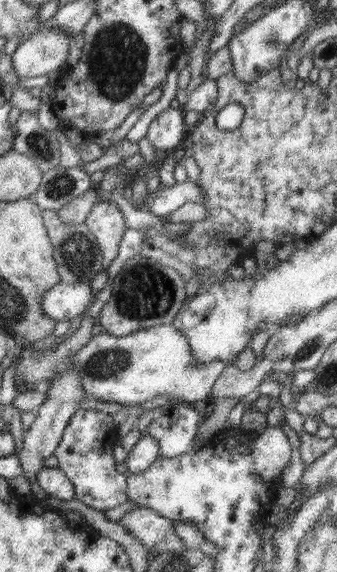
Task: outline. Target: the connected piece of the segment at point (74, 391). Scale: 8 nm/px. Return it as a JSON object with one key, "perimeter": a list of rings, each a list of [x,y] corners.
{"perimeter":[[[69,367],[61,375],[54,376],[52,384],[48,385],[45,389],[48,392],[48,397],[38,408],[38,417],[35,418],[28,431],[25,431],[21,451],[17,454],[23,476],[30,482],[30,491],[40,501],[47,496],[47,493],[40,487],[37,481],[37,473],[45,467],[44,461],[55,452],[62,439],[67,423],[76,414],[76,411],[79,410],[80,404],[78,403],[85,398],[85,391],[83,391],[81,381],[79,381],[79,373],[73,367]]]}

